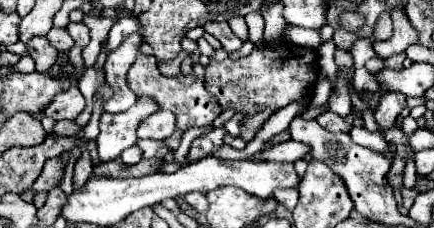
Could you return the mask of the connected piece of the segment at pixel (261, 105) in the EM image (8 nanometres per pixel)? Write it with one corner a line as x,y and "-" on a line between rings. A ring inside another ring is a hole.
279,41
273,47
261,47
261,51
257,53
257,49
241,59
225,59
225,61
211,61
205,67
205,87
219,99
219,105
225,107
233,107
235,111
245,111
249,117
243,121
241,127
241,137
245,141
251,141
255,137
255,133
261,129
261,125
281,107
293,103
293,101
301,101
301,99
309,99
313,89
315,89
315,79
319,75
319,63
317,63
317,53
313,53
311,49
303,49
303,47
293,47
289,43

